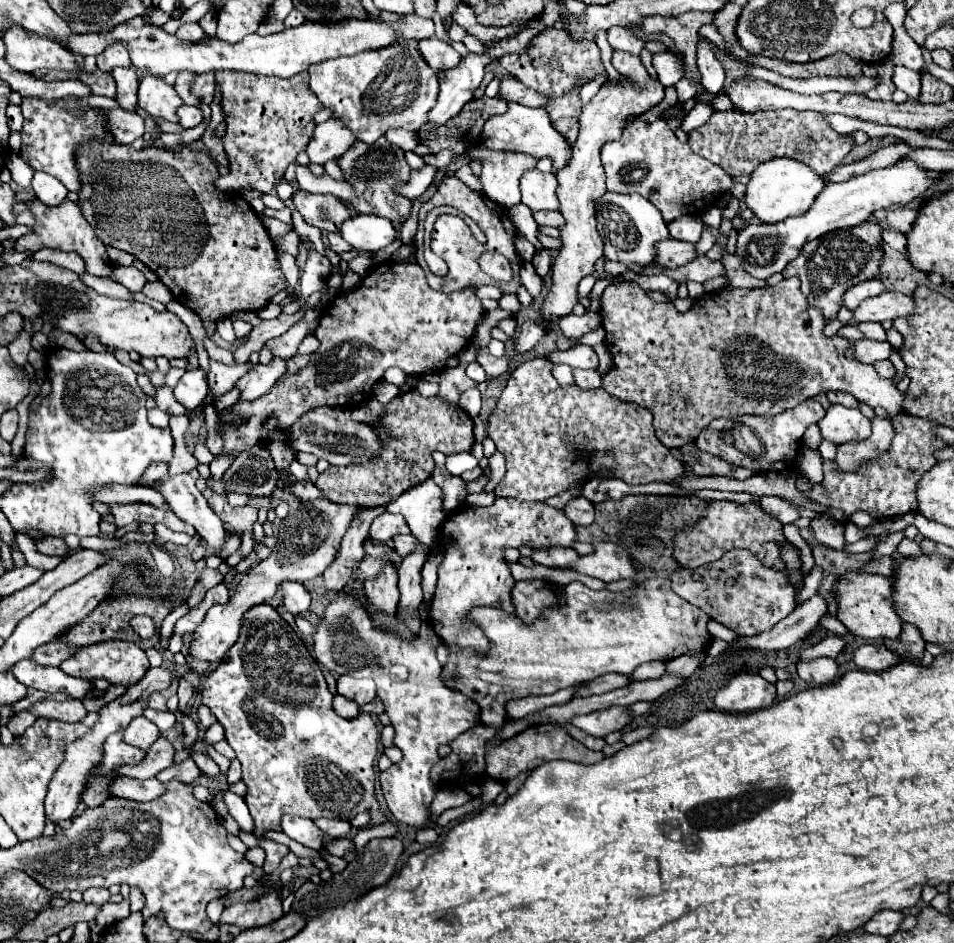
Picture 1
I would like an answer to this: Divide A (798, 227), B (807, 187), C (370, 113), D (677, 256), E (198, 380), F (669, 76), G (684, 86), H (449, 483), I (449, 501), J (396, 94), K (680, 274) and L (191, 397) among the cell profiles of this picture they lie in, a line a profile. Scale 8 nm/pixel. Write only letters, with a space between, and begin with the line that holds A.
A
B
C J
D
E L
F
G
H I
K

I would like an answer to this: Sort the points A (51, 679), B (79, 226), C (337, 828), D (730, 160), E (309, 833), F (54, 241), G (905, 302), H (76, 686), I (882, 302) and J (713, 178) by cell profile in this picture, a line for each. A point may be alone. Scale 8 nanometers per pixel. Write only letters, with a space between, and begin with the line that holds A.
A H
B F
C
D
E
G I
J

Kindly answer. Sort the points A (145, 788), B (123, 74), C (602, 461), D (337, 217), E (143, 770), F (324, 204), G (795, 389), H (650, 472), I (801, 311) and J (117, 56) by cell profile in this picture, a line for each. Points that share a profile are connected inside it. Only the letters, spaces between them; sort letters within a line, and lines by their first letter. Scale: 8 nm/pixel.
A
B
C H
D F
E
G I
J

